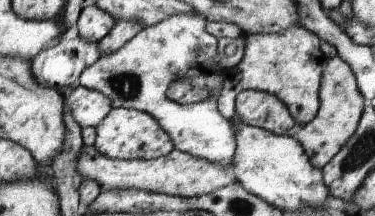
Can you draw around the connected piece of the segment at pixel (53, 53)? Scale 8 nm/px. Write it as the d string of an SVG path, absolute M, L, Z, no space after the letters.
M82 38L61 39L58 44L40 50L31 60L30 72L38 84L61 90L72 87L80 74L100 57L97 43L85 42Z

